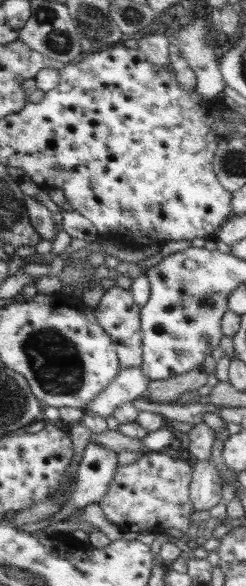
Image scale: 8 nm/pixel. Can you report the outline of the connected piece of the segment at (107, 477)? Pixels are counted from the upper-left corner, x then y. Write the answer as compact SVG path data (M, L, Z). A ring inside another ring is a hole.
M89 442L83 452L83 459L77 468L75 489L69 503L57 512L53 522L67 520L73 510L87 508L89 504L99 504L103 494L109 489L117 471L117 453L107 450L95 442Z

